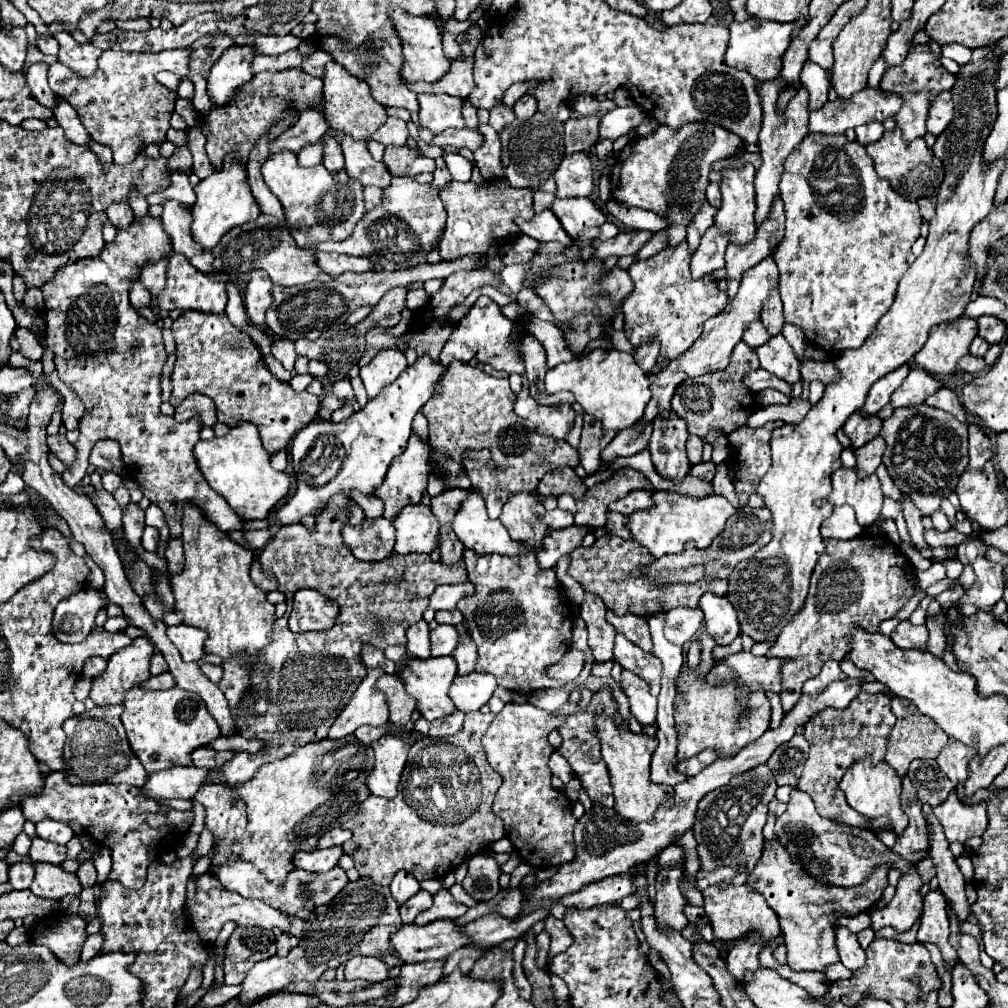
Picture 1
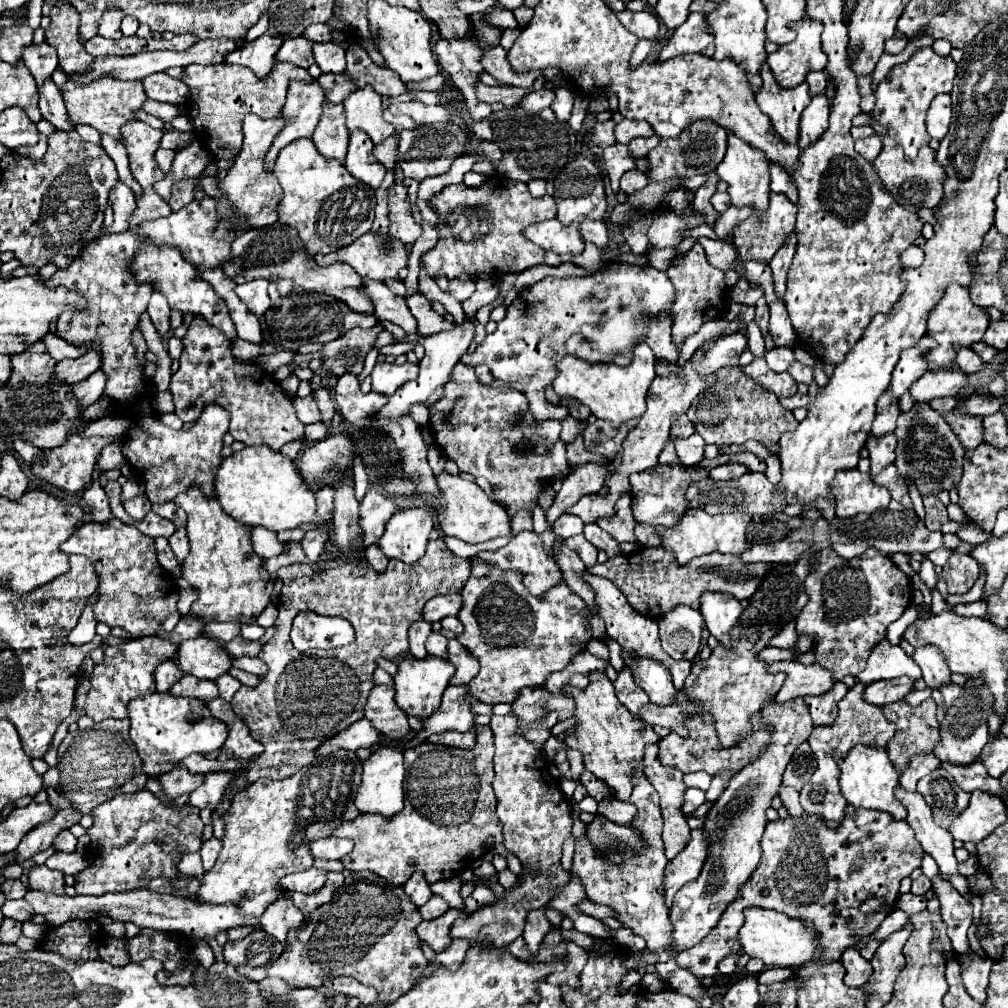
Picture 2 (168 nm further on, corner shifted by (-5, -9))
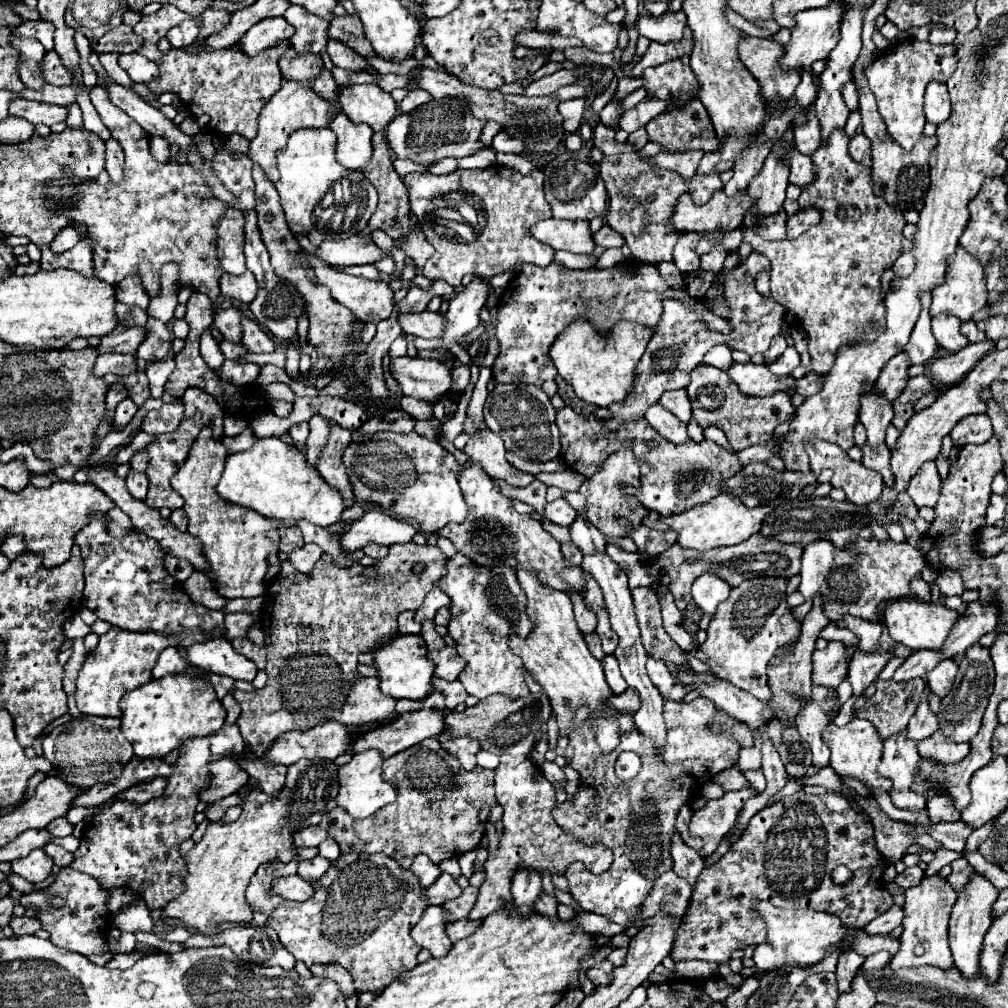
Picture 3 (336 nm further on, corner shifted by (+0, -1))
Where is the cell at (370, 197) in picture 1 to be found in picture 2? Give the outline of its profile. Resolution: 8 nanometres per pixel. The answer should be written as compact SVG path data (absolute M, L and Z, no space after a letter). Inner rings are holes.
M401 183L389 187L387 193L387 209L389 209L387 217L391 221L389 233L401 239L403 243L415 243L417 237L421 235L421 225L415 223L405 199L407 199L407 189Z

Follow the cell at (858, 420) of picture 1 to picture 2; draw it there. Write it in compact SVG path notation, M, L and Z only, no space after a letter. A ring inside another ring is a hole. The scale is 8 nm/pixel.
M885 391L879 397L875 421L873 421L873 427L869 431L871 437L881 437L881 435L887 435L887 433L895 431L895 421L899 417L897 403L899 403L899 399L891 399L891 391Z

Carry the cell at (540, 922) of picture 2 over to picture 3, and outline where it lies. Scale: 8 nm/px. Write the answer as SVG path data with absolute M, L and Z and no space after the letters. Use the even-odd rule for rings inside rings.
M518 869L512 879L512 897L514 903L526 913L534 907L534 901L538 899L542 891L542 877L538 871L532 869Z

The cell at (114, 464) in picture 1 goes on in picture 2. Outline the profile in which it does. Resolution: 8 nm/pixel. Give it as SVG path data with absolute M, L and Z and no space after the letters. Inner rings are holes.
M115 443L115 445L107 445L103 451L101 451L101 455L99 455L99 459L97 459L97 465L99 465L99 469L105 473L105 471L109 471L109 469L121 469L123 465L125 465L127 461L125 461L125 457L123 457L123 453L121 453L121 447Z

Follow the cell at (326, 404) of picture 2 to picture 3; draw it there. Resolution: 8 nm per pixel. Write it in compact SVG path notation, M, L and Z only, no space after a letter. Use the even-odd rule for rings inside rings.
M314 415L314 417L310 419L310 437L308 437L308 441L306 441L306 445L308 445L306 457L308 457L308 461L310 461L312 465L316 463L318 451L320 451L320 447L326 443L328 433L330 433L330 427L328 427L328 423L326 423L326 417Z

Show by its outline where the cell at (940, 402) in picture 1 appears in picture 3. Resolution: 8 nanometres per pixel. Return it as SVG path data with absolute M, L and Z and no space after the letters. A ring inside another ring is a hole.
M968 415L966 419L960 419L960 423L950 431L950 437L954 441L954 447L962 447L966 443L986 443L992 437L992 423L986 419L986 415Z

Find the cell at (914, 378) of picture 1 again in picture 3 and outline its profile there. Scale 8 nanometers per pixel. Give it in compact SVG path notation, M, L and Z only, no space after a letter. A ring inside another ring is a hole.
M990 339L980 341L980 343L970 343L962 351L934 361L930 365L930 377L932 377L932 381L944 383L944 385L958 383L968 371L972 371L972 367L980 359L984 359L994 349L994 345L996 343L990 341Z

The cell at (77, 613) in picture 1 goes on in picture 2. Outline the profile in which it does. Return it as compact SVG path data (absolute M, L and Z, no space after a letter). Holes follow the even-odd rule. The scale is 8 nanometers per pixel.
M113 517L107 523L83 523L61 545L61 551L67 555L87 555L95 565L97 575L103 577L103 587L97 589L99 599L93 607L99 623L123 627L131 637L173 631L181 617L177 611L177 587L173 577L157 563L153 537L141 533L135 525L127 525Z

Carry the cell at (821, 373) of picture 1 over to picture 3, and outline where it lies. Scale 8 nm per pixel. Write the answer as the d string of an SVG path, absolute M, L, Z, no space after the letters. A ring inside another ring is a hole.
M788 347L774 363L768 365L768 369L774 373L774 375L788 375L792 373L796 367L800 365L800 355L794 347Z

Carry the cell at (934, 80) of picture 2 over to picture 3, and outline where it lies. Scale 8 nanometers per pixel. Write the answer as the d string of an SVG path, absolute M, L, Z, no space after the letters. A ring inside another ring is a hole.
M904 39L898 41L890 51L882 53L874 59L866 69L864 75L868 79L870 91L876 97L878 111L888 127L888 133L898 141L904 149L912 149L914 143L922 137L924 131L924 89L930 81L946 83L948 77L954 73L956 59L952 45L932 45L928 41Z

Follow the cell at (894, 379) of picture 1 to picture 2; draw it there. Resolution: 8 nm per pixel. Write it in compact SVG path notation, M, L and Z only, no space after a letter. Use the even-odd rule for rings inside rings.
M923 337L915 347L903 351L895 371L893 371L893 379L891 379L891 391L895 397L901 397L903 393L907 393L907 389L915 383L915 379L919 379L929 367L927 361L923 359L923 351L927 351L927 347L935 347L935 343L931 343L931 339Z

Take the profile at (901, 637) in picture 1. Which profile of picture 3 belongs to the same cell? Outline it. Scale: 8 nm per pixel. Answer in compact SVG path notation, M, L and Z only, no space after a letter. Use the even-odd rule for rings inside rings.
M944 659L942 663L938 663L938 667L934 667L930 673L928 673L928 685L930 689L940 697L944 699L952 685L954 685L954 677L956 677L956 671L958 671L958 665L954 663L954 659Z

